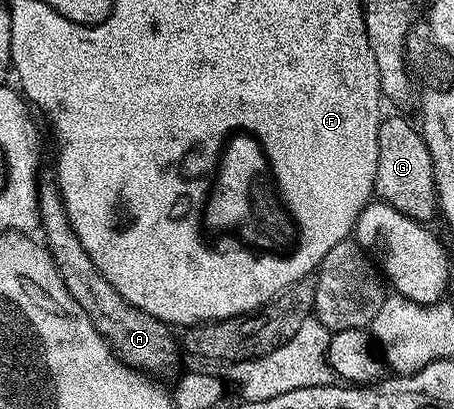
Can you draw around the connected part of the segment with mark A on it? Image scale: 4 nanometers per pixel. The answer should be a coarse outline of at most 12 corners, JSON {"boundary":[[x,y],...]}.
{"boundary":[[39,183],[38,218],[68,294],[130,367],[164,371],[171,325],[104,278],[57,183]]}

